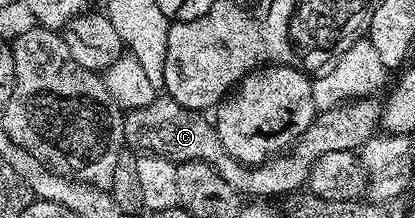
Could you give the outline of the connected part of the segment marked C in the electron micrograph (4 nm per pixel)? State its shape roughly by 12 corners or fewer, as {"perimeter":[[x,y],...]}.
{"perimeter":[[380,98],[322,111],[268,163],[240,163],[200,111],[125,111],[124,146],[210,163],[242,197],[292,196],[326,153],[381,127]]}

